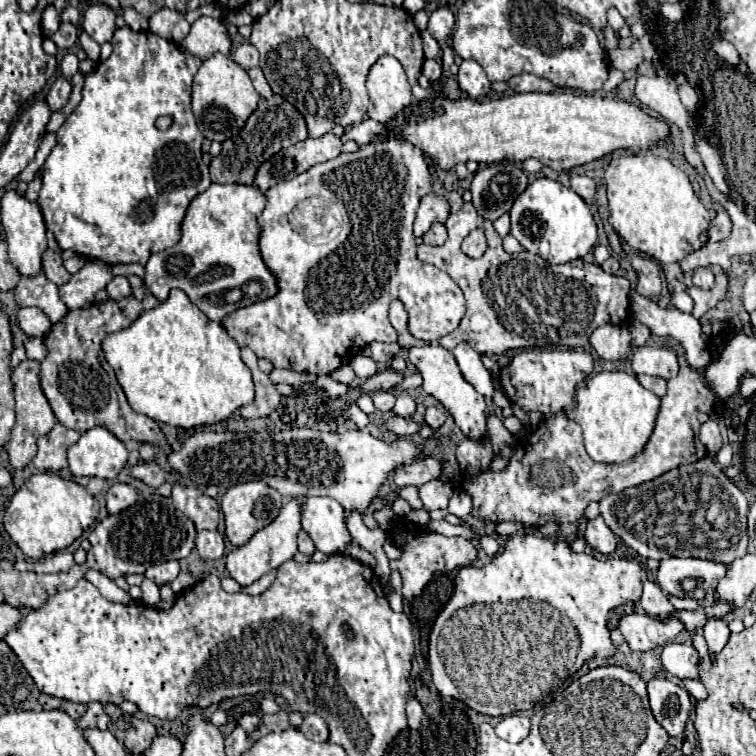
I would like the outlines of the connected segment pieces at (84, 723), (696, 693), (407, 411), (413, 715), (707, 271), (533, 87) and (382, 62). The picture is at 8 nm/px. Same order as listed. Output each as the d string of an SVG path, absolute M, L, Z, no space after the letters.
M88 703L88 711L86 715L78 721L78 727L80 729L86 729L86 727L96 727L96 729L106 729L108 727L108 715L104 711L104 705L102 703Z
M684 681L684 687L688 689L688 693L696 699L696 701L704 701L708 697L706 687L700 681Z
M400 393L400 395L396 397L396 405L394 405L392 413L394 413L394 415L400 415L400 417L404 417L404 419L412 419L414 411L416 411L414 399L412 399L408 393Z
M412 697L408 701L406 713L408 713L408 725L410 725L410 729L418 729L420 727L420 721L424 717L424 711L422 711L422 705L416 701L416 697Z
M698 267L694 271L694 285L700 289L710 289L714 287L714 273L710 267Z
M522 73L522 75L516 75L508 81L510 89L514 93L530 93L530 91L544 91L544 93L550 93L550 91L556 91L558 87L554 83L550 83L548 79L542 79L542 77L536 77L536 75L528 75L528 73Z
M380 57L368 73L366 87L370 93L368 117L378 123L392 121L398 111L412 103L410 83L396 57Z

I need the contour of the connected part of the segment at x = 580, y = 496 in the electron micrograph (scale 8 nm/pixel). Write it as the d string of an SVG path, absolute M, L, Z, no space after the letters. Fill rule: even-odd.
M682 367L678 375L668 381L668 393L662 397L662 405L656 417L654 431L646 447L624 463L596 463L582 445L580 425L566 415L558 413L548 417L532 435L532 443L518 445L510 457L510 465L494 473L482 471L474 477L464 477L462 487L472 497L472 515L478 519L502 523L520 521L528 527L544 523L574 523L580 521L590 501L600 501L608 493L620 493L626 487L652 481L678 465L688 465L700 459L704 447L698 441L700 423L696 419L698 409L712 409L714 393L700 379L700 373L692 367ZM700 451L700 455L698 455Z

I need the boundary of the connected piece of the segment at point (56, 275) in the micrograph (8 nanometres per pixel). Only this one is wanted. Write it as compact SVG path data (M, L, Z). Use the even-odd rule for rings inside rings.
M48 249L42 257L42 267L44 267L44 275L54 281L56 285L64 285L70 281L70 273L64 269L62 265L62 257L58 253L54 253L52 249Z

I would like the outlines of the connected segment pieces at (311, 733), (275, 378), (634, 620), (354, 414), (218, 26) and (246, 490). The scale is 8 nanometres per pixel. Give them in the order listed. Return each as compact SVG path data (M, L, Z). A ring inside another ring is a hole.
M304 715L304 721L298 729L312 741L328 741L328 725L320 715Z
M272 369L268 377L272 383L288 383L288 385L302 385L302 383L314 383L316 381L316 375L296 373L290 369Z
M628 613L620 617L618 629L622 631L624 641L632 651L650 651L652 647L673 641L684 625L676 619L662 623L660 619L646 613Z
M355 403L349 405L348 418L358 429L363 429L369 424L368 415L366 415ZM360 421L360 423L358 423Z
M200 17L192 23L192 29L180 43L180 49L184 49L184 53L198 55L200 59L208 59L216 51L228 57L232 53L232 37L224 21L214 17Z
M262 481L238 483L230 487L222 497L222 513L226 521L228 541L237 547L245 545L256 531L260 531L262 527L266 527L270 521L276 519L280 507L282 507L282 495L276 489L264 485Z

